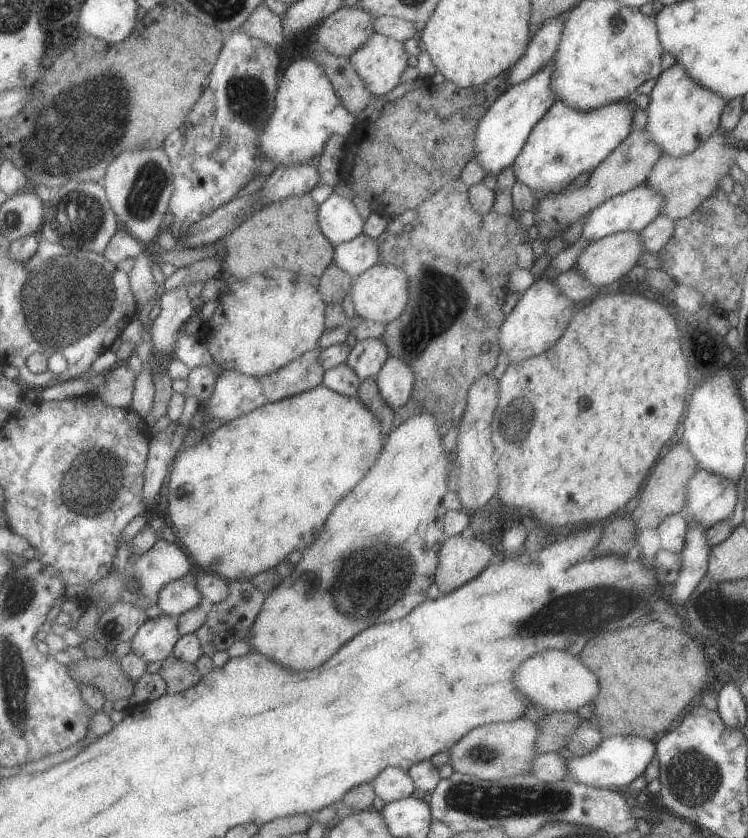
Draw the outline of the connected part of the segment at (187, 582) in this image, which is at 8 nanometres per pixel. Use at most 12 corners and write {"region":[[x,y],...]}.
{"region":[[195,577],[163,585],[158,604],[177,618],[199,605]]}

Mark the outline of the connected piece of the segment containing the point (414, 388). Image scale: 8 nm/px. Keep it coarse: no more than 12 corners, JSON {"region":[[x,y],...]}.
{"region":[[393,356],[374,379],[393,409],[421,391],[411,368]]}

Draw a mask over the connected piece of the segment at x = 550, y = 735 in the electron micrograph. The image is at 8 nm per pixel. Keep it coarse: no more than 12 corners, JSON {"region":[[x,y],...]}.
{"region":[[555,711],[537,723],[536,754],[566,748],[583,719]]}

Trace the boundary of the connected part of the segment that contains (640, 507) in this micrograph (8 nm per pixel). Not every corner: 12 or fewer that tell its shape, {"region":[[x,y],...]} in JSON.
{"region":[[683,440],[654,464],[638,500],[638,532],[682,512],[699,470]]}

